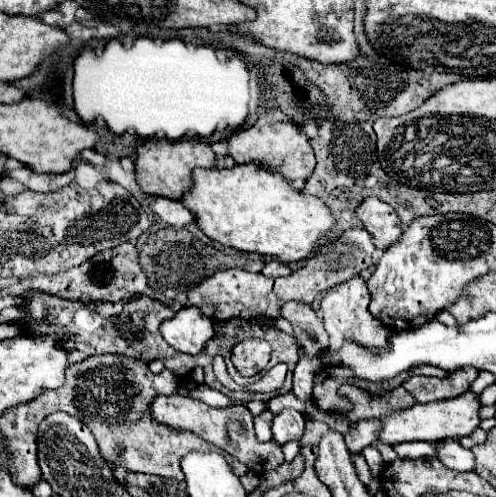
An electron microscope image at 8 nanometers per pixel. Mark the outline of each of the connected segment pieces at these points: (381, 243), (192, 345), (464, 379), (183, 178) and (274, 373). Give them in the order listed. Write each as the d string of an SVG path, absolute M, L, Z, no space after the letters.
M366 197L356 207L356 217L362 221L364 229L372 235L372 241L380 249L388 249L402 235L402 223L392 205L380 201L378 197Z
M182 307L172 319L162 323L162 335L168 345L180 353L198 355L214 337L212 321L198 307Z
M464 367L454 373L448 373L448 377L438 379L438 377L410 377L402 385L406 391L412 393L412 397L418 403L430 403L430 401L440 401L440 399L452 399L462 393L466 393L476 379L478 371L474 367Z
M148 139L136 149L136 181L140 189L148 195L158 195L166 199L180 199L186 189L190 187L190 173L194 167L214 167L216 159L208 143L200 139L182 139L182 141L168 141L168 139Z
M285 363L274 365L274 367L268 369L262 379L248 385L248 391L274 391L274 389L280 389L286 378L287 370Z

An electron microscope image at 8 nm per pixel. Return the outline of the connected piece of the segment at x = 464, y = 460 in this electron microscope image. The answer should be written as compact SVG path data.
M440 441L434 443L436 457L450 469L454 471L472 471L474 467L474 455L470 449L464 449L458 441Z

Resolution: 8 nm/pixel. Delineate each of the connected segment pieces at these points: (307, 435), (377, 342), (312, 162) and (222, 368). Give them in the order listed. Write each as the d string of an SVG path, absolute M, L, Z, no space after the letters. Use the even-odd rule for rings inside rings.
M308 421L308 423L305 423L305 429L300 443L302 443L302 445L318 445L320 435L325 435L329 430L330 428L326 423Z
M354 277L328 291L328 295L322 299L324 327L330 335L328 351L338 351L338 347L342 347L346 339L350 339L352 343L362 343L362 347L374 347L374 349L388 345L388 329L368 311L368 303L370 303L370 291L366 287L366 281L360 277Z
M266 109L254 125L230 133L226 145L228 145L228 155L236 163L262 165L268 171L276 171L284 175L284 179L288 181L308 179L316 167L316 157L310 147L310 139L302 131L298 131L298 127L278 109Z
M216 356L212 362L213 371L216 378L228 389L232 389L232 391L240 391L240 385L229 379L229 373L227 371L226 364L224 359L221 356Z

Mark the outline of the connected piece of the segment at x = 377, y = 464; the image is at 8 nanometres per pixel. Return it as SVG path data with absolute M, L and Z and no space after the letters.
M367 446L361 451L361 453L368 463L372 476L375 479L380 478L380 475L385 467L380 452L374 446Z

